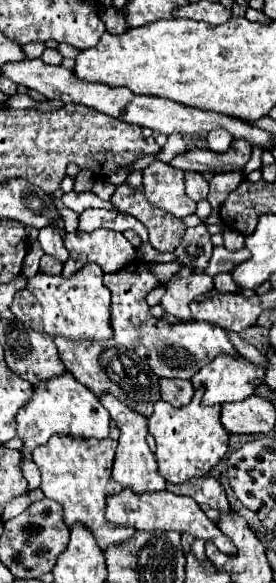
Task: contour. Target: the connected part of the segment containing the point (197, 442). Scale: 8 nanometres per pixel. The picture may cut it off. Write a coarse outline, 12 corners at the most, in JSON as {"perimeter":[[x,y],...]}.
{"perimeter":[[164,400],[148,416],[158,472],[182,484],[206,476],[230,434],[220,406]]}

